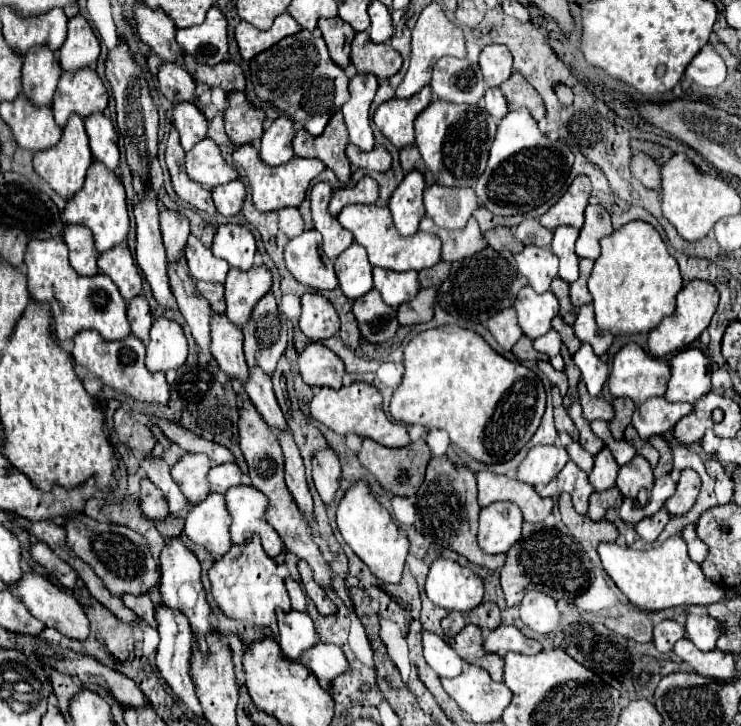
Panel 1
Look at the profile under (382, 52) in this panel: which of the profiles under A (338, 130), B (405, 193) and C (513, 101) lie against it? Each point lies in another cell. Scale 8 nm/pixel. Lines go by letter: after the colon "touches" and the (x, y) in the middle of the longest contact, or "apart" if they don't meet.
A: apart
B: apart
C: apart

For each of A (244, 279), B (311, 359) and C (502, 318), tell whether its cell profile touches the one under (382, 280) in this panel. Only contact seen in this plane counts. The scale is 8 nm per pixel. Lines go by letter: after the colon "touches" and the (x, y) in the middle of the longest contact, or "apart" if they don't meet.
A: apart
B: apart
C: apart

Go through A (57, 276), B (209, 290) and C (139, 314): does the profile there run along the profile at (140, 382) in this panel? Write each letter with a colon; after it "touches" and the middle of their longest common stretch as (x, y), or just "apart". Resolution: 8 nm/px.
A: touches (100, 335)
B: apart
C: touches (138, 338)

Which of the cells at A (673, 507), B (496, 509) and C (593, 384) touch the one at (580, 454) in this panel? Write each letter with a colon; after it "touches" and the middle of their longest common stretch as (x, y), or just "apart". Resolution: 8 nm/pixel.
A: apart
B: apart
C: apart

